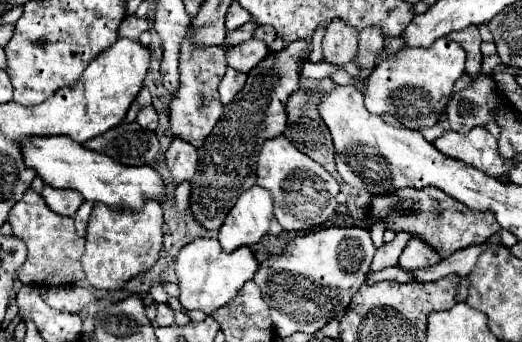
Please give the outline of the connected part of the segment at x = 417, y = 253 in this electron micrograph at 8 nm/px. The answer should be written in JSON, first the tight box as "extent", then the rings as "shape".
{"extent":[400,238,440,270],"shape":[[[412,238],[412,242],[408,242],[408,246],[404,248],[404,254],[400,256],[400,268],[406,270],[420,270],[426,266],[432,266],[440,262],[440,254],[424,240],[420,238]]]}

